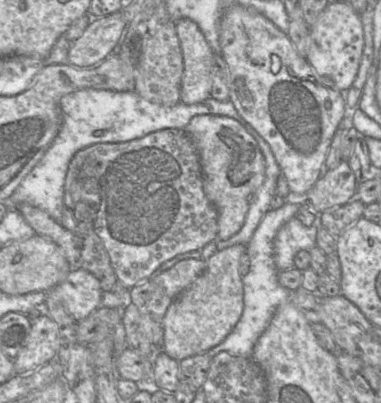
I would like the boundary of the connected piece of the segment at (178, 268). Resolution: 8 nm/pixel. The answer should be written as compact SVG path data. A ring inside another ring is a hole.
M184 259L151 277L154 283L152 296L144 306L138 308L145 333L158 350L163 344L163 319L168 307L205 268L204 259Z

